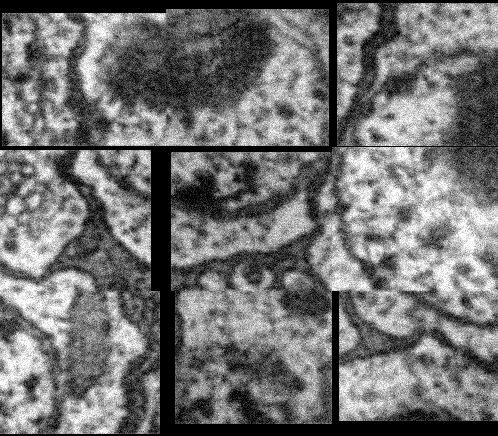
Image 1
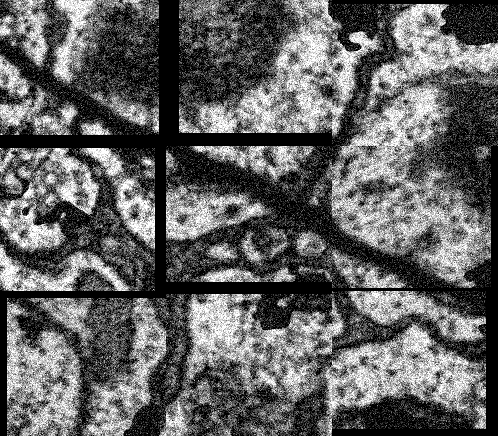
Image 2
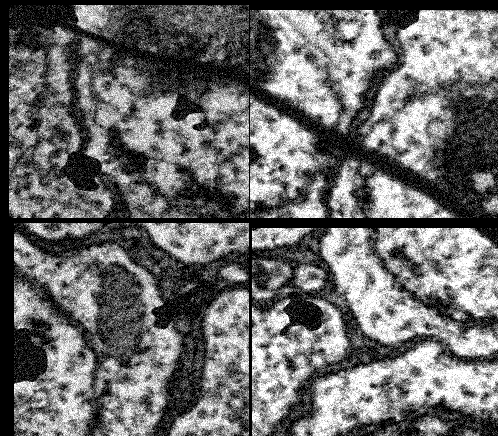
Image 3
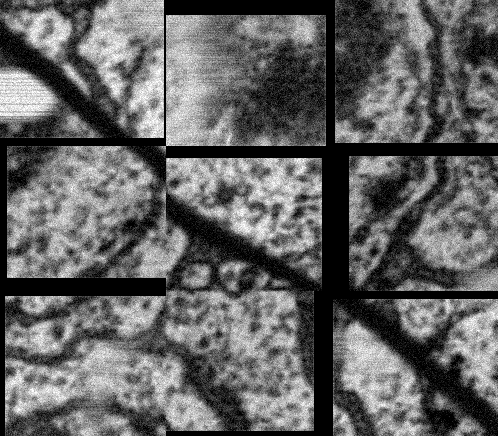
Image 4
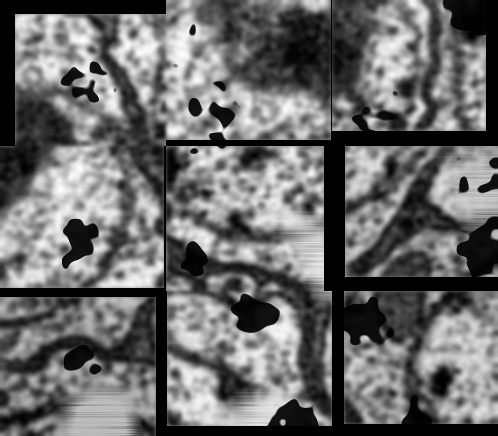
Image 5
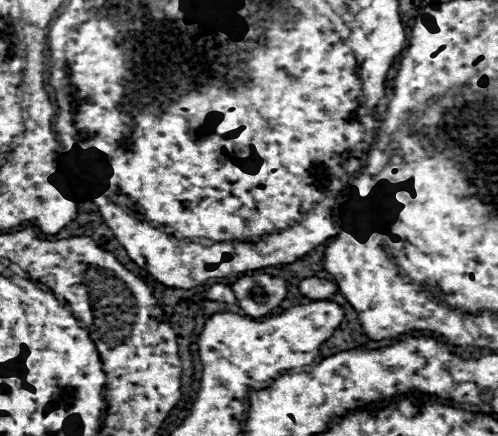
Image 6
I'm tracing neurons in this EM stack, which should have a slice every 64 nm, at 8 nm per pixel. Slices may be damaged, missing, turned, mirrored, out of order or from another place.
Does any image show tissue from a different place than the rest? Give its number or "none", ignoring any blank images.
none

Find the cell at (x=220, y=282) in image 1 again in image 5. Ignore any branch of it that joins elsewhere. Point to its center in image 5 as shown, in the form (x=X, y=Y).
(x=271, y=289)

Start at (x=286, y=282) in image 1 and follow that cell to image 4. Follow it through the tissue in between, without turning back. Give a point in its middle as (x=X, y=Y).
(x=199, y=276)

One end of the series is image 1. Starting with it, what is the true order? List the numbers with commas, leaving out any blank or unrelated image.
1, 2, 3, 4, 5, 6

